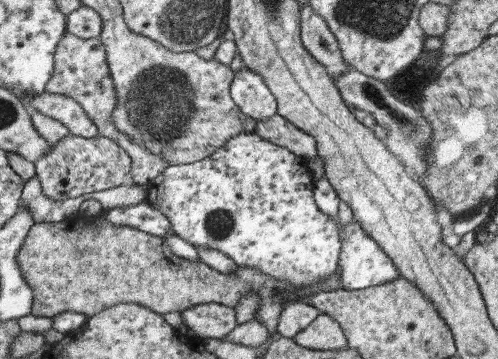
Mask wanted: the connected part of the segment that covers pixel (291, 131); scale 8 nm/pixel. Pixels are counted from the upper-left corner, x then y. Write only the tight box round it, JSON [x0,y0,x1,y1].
[254,114,317,160]

